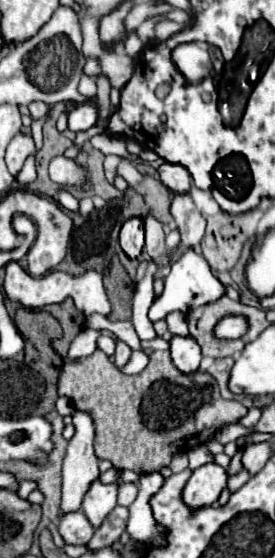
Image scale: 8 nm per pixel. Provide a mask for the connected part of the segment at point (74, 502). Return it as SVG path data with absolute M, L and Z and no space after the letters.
M73 411L75 435L71 437L63 457L63 501L61 511L79 511L81 499L93 479L99 477L99 459L93 453L95 423L91 413Z

